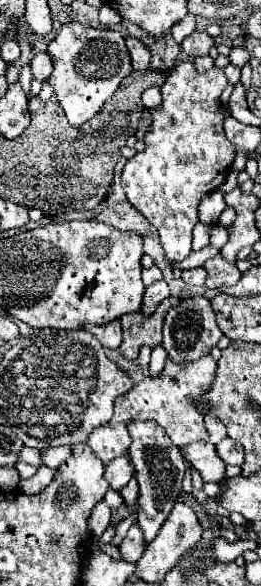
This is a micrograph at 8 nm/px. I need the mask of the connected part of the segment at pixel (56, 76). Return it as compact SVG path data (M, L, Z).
M78 22L64 24L58 36L48 44L48 54L54 64L48 82L72 126L82 126L94 118L104 102L116 92L120 82L132 72L124 38L116 30L96 30Z

